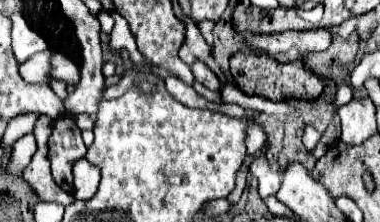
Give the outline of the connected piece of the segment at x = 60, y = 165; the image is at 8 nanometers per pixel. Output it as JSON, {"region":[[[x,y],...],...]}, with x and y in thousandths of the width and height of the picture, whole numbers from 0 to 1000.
{"region":[[[161,518],[139,563],[124,707],[134,725],[139,806],[176,869],[192,860],[187,743],[203,707],[218,707],[224,689],[229,689],[229,662],[213,635],[213,590],[197,563],[197,536],[187,518]]]}

